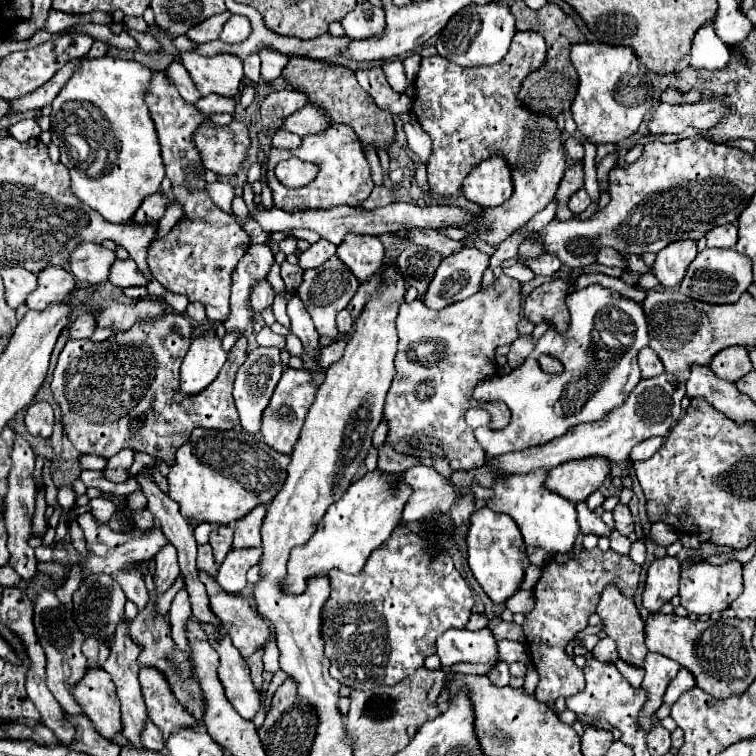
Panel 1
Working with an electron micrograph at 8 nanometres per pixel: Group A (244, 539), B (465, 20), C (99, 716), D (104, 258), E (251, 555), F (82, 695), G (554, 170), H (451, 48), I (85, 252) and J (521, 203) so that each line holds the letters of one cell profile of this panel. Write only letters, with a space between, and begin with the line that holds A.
A
B H
C F
D I
E
G J

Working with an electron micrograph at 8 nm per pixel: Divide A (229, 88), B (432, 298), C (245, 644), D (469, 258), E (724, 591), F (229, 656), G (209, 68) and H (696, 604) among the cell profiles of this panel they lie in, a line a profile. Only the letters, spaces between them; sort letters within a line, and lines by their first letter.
A G
B D
C
E H
F

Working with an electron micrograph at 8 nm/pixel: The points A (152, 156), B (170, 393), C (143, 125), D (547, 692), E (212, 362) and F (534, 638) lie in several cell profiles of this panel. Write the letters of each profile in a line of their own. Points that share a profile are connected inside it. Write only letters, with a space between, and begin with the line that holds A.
A C
B
D F
E

